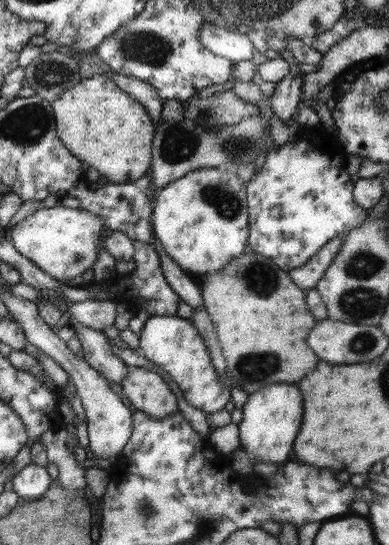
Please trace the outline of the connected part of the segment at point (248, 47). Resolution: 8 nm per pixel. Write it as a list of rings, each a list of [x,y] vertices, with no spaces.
[[[204,22],[199,31],[201,44],[217,56],[222,56],[235,63],[250,61],[257,49],[247,35],[227,30],[225,26],[217,26]]]

